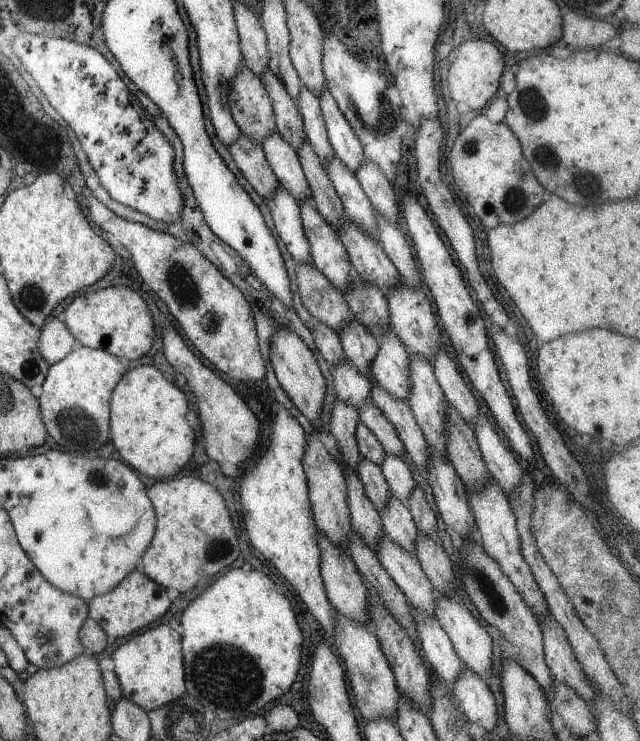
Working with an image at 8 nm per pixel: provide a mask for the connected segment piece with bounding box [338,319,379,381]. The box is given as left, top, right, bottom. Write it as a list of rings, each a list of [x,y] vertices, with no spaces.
[[[354,319],[341,333],[338,333],[338,336],[348,362],[352,362],[352,366],[360,374],[364,374],[368,380],[373,381],[370,364],[378,352],[379,342],[376,338],[368,330],[364,330],[364,326]]]

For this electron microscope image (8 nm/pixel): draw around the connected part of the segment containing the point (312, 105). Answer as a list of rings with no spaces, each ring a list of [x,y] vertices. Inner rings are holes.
[[[302,86],[295,103],[303,120],[306,139],[314,148],[314,152],[318,154],[318,158],[326,170],[326,164],[334,158],[335,154],[327,137],[319,98],[314,96],[312,92],[308,92],[308,88]]]

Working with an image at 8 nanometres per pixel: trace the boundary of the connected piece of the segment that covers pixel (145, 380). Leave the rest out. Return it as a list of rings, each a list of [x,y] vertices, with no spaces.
[[[138,365],[124,374],[110,397],[109,440],[120,458],[142,476],[163,480],[182,471],[192,458],[195,432],[186,415],[186,396],[169,377],[155,367]]]

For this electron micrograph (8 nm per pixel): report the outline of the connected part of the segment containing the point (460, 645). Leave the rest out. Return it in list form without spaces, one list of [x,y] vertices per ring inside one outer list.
[[[440,597],[434,608],[434,616],[439,620],[442,628],[447,632],[452,641],[453,648],[456,650],[464,667],[476,676],[480,676],[483,681],[489,682],[492,675],[493,666],[493,644],[492,638],[484,626],[470,613],[469,608],[456,598]]]

